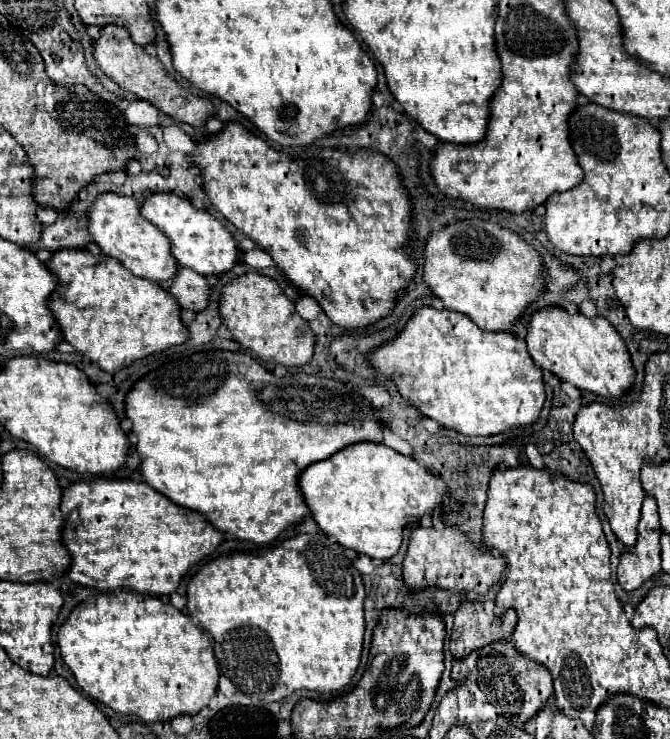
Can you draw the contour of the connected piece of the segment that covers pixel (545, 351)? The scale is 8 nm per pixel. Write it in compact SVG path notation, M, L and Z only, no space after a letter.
M560 306L536 310L528 320L526 344L532 360L570 382L576 388L590 390L600 396L620 396L634 382L634 366L622 336L604 316L586 318L582 312L568 312Z

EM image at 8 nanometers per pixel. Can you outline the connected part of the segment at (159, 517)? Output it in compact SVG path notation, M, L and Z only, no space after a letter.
M96 478L88 482L74 482L62 492L60 512L64 514L62 546L70 556L66 578L102 592L130 588L142 594L168 596L178 588L180 578L190 570L190 566L212 554L222 542L222 532L212 528L202 514L182 510L160 492L134 480Z

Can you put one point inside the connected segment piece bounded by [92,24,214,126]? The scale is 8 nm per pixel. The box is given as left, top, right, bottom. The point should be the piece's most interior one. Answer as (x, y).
(129, 65)

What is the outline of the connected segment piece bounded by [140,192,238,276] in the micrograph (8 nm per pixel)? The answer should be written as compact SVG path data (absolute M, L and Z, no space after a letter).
M156 192L150 194L144 204L140 206L140 216L148 222L152 222L158 230L162 230L172 248L172 256L180 266L192 268L198 274L222 274L230 270L238 260L238 248L232 238L232 234L226 230L226 226L210 216L204 210L198 210L192 206L188 198L180 198L172 192Z

